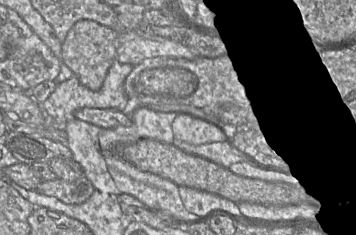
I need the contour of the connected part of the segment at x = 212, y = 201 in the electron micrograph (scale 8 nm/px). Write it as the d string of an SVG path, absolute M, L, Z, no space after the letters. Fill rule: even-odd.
M179 186L179 193L185 208L200 218L208 218L214 212L226 212L234 218L242 216L237 203L216 194L185 186Z

